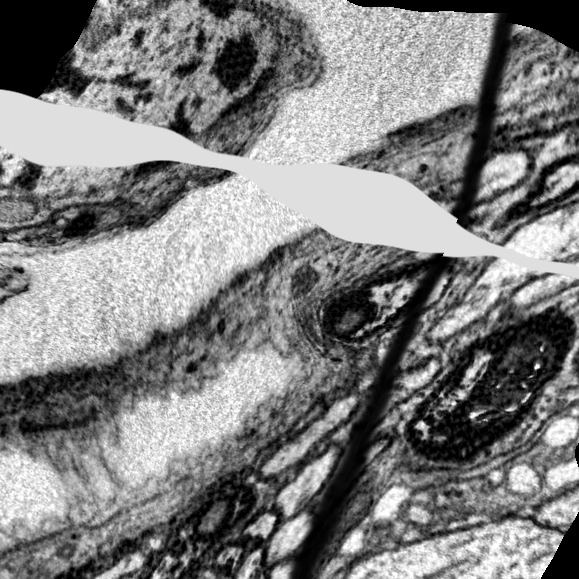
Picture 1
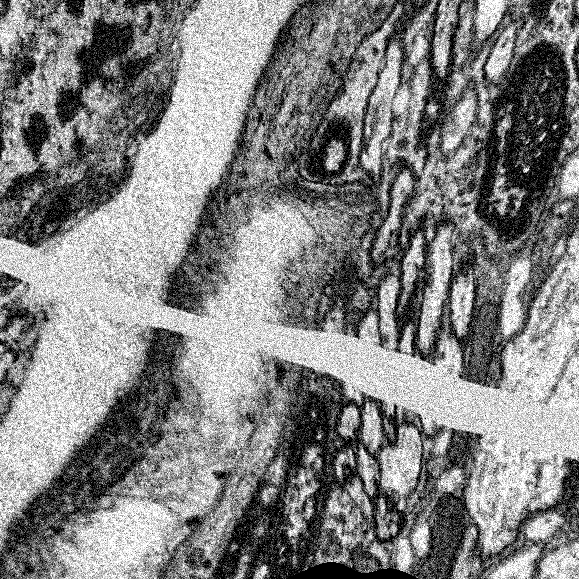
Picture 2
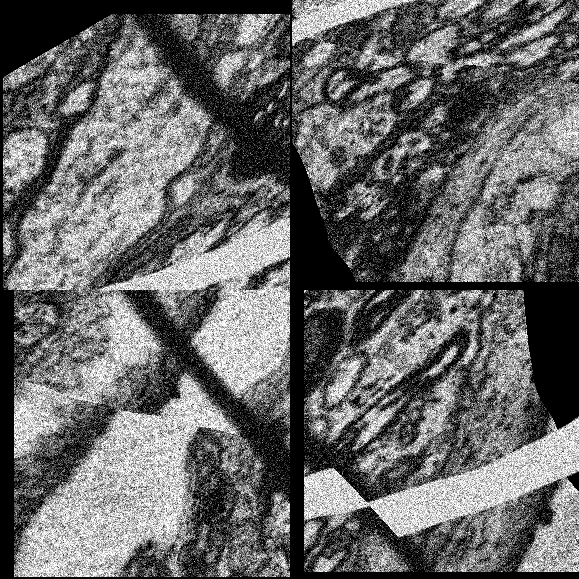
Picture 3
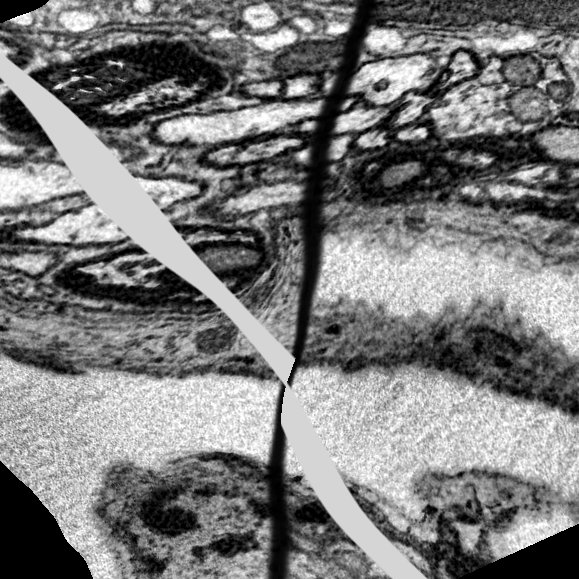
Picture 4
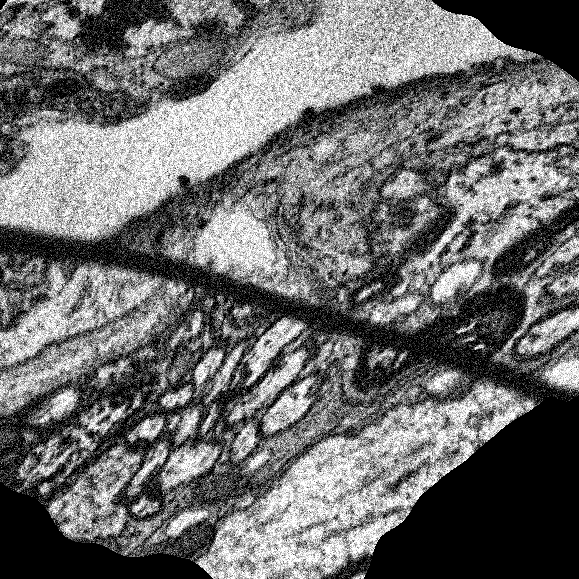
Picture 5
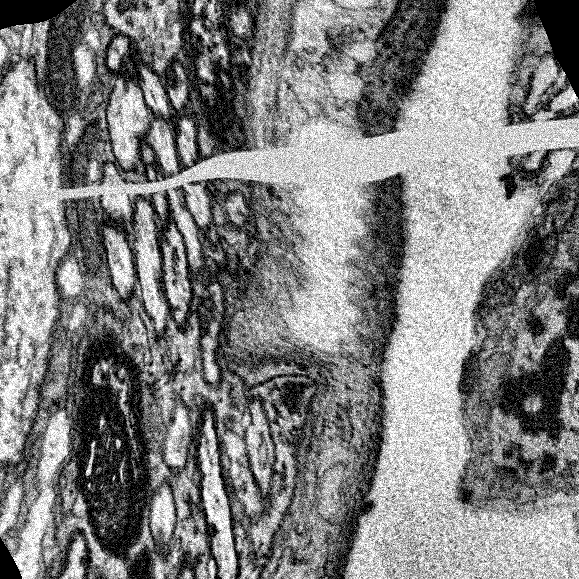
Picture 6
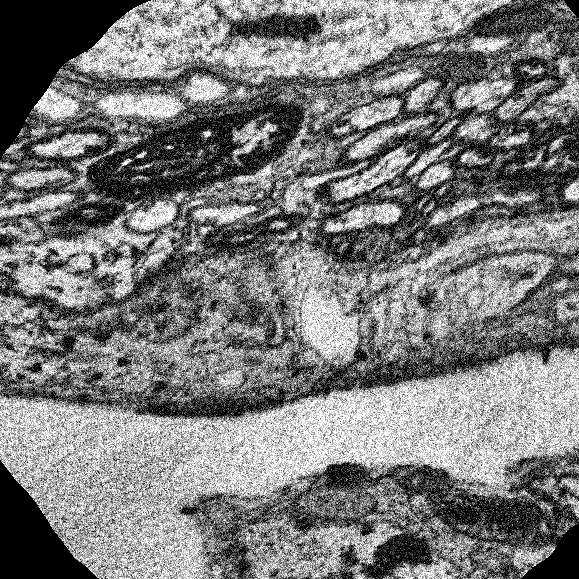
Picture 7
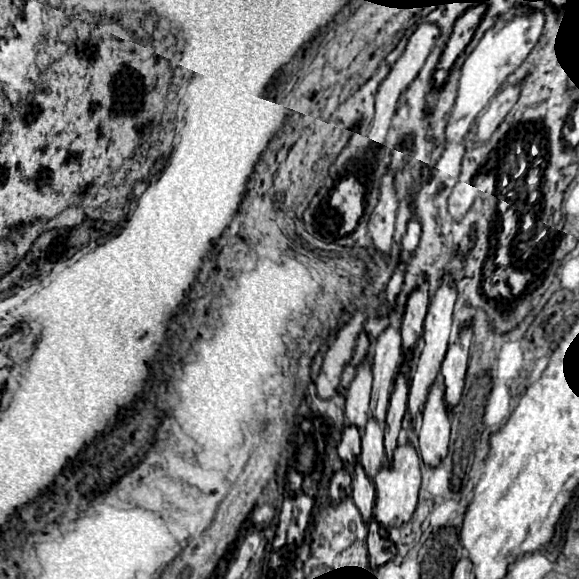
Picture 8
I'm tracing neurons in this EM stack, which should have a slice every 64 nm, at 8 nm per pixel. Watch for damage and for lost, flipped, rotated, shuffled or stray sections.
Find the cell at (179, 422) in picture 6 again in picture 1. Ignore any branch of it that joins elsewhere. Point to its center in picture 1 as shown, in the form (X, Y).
(573, 231)

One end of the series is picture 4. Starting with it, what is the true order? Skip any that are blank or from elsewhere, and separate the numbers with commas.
4, 1, 8, 2, 6, 3, 5, 7

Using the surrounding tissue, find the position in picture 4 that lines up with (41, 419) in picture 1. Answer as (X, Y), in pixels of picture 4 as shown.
(512, 347)

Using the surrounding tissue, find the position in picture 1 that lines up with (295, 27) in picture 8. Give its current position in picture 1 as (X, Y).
(438, 101)

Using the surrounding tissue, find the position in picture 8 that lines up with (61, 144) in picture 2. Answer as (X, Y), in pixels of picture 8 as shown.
(65, 189)

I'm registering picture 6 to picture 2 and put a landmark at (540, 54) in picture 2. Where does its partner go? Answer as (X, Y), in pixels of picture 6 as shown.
(123, 548)

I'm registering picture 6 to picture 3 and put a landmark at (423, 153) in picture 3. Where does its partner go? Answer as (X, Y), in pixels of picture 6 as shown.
(219, 30)

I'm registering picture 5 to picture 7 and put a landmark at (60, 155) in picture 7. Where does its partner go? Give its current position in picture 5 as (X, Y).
(553, 319)

